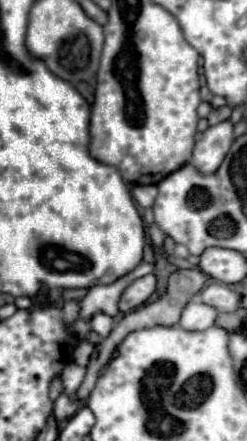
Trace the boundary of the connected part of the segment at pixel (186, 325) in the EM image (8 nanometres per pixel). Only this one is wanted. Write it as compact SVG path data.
M191 301L183 313L181 313L181 321L179 327L181 329L189 329L189 331L201 331L201 329L209 329L215 323L217 317L217 309L201 303L201 301Z

